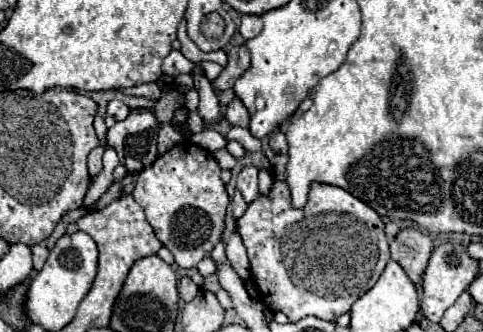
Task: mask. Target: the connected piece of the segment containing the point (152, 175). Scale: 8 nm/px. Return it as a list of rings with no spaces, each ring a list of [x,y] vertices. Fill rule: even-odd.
[[[182,141],[138,175],[132,197],[144,209],[146,221],[152,225],[158,241],[174,255],[180,267],[196,267],[222,239],[230,199],[220,171],[210,151],[192,141]]]

